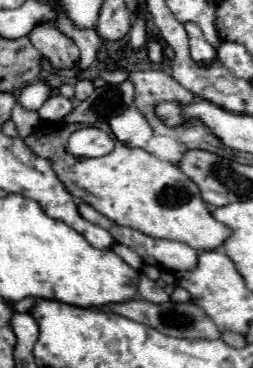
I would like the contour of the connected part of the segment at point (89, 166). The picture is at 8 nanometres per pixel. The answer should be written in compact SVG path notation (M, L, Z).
M42 124L24 140L24 144L34 154L38 154L54 164L58 178L64 182L66 190L74 198L94 206L100 214L104 214L106 218L110 218L112 222L116 222L120 226L134 228L134 230L148 234L152 238L178 240L178 242L184 242L184 244L196 248L196 250L216 250L230 238L232 232L228 230L228 226L224 226L222 222L212 218L210 206L200 196L200 188L176 164L164 162L142 148L128 148L122 142L116 142L116 148L102 158L74 158L74 156L66 154L68 136L74 130L78 130L80 126L84 126L84 124Z

